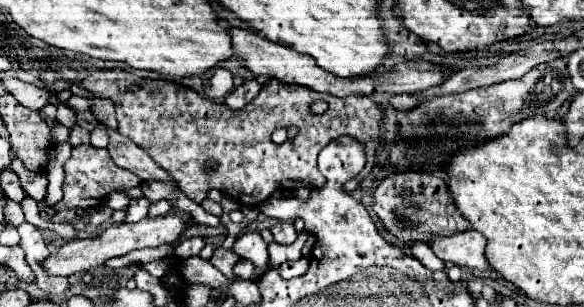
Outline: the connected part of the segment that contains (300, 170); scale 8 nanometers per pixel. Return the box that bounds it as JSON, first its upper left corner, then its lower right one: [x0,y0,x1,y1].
[79,69,385,207]

